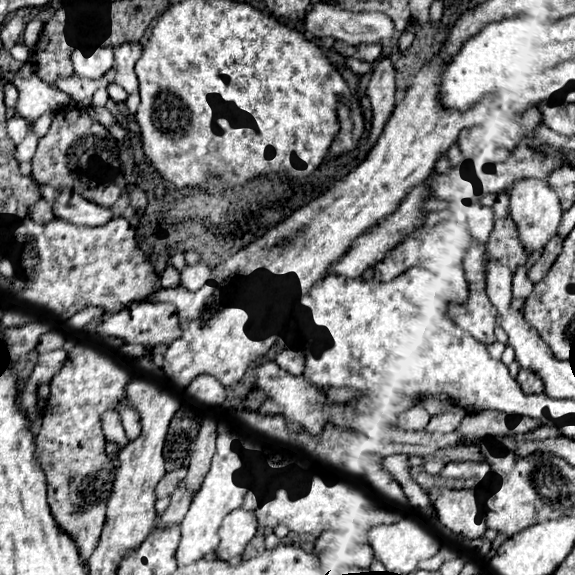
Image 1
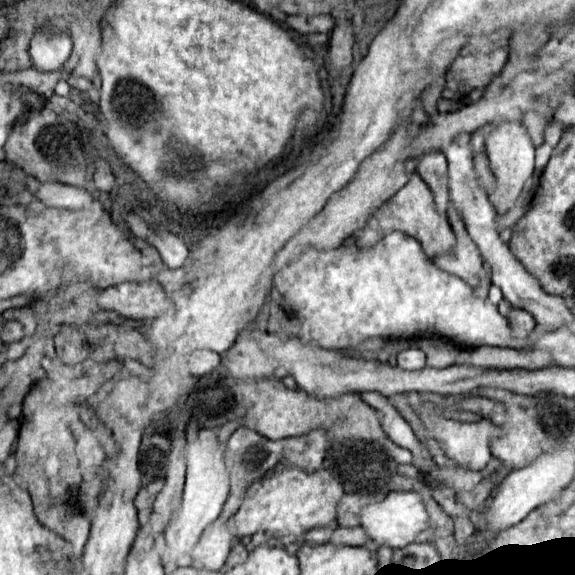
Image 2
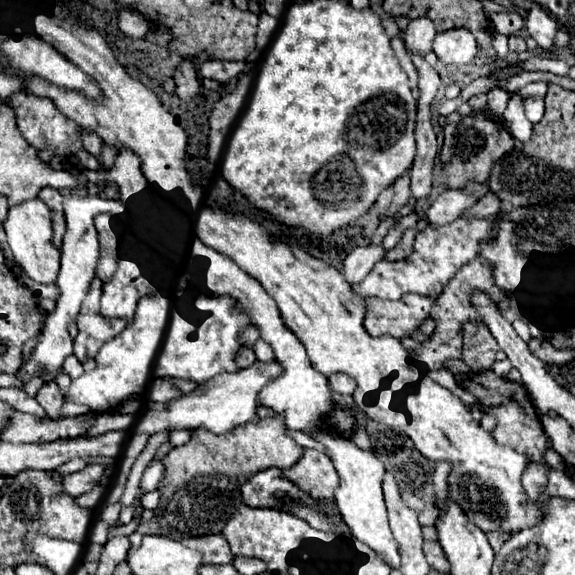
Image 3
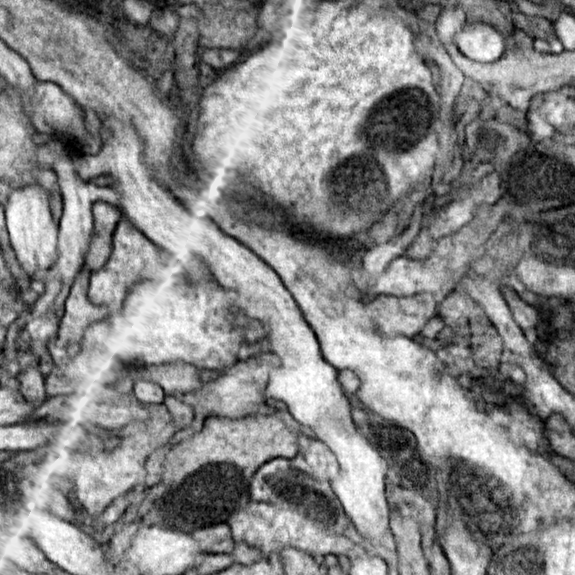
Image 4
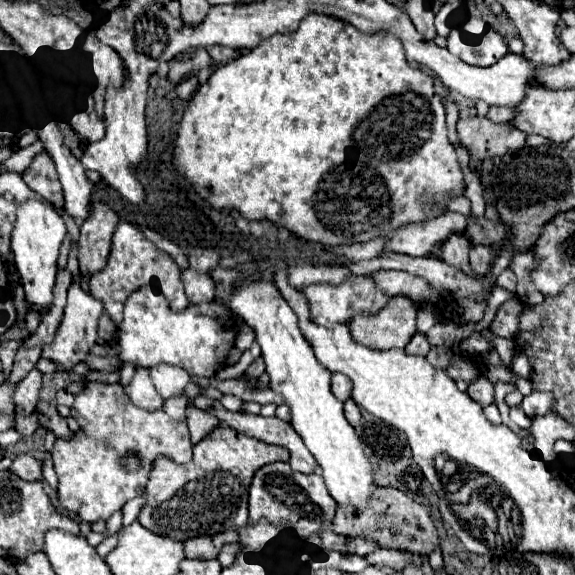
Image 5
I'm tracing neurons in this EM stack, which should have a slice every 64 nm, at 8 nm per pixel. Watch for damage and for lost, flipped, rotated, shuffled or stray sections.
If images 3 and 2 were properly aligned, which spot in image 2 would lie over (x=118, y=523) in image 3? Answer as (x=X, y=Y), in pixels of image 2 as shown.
(x=441, y=475)

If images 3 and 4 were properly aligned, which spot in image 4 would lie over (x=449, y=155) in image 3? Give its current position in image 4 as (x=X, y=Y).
(x=469, y=155)

